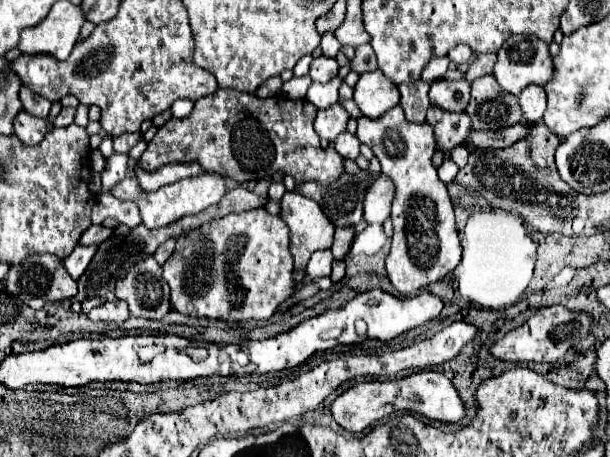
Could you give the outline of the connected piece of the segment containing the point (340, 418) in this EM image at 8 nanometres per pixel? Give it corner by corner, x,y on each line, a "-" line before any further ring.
422,371
412,373
404,379
394,381
366,381
356,383
354,387
346,389
342,395
338,395
330,407
334,421
348,433
362,433
370,425
378,423
382,417
388,417
394,411
410,411
418,413
432,421
442,423
456,423
464,417
464,407
458,397
458,391
452,387
450,379
436,371

